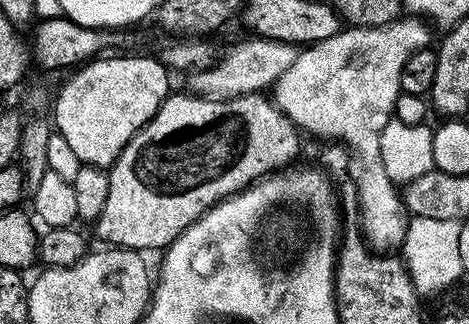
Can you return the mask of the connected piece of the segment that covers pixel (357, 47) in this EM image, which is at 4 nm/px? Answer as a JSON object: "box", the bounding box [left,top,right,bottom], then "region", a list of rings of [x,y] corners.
{"box":[271,18,430,254],"region":[[[398,18],[386,28],[346,27],[323,42],[302,47],[291,68],[271,88],[271,99],[277,109],[292,124],[297,125],[302,133],[310,132],[313,136],[333,140],[329,142],[340,142],[347,152],[349,147],[349,152],[353,155],[353,180],[357,183],[357,204],[361,207],[359,231],[366,245],[378,254],[389,254],[402,247],[407,223],[402,197],[384,169],[383,159],[380,157],[380,135],[394,115],[393,107],[397,104],[397,96],[402,95],[399,74],[407,58],[411,58],[411,54],[421,48],[430,47],[428,27],[430,25],[421,18]]]}

